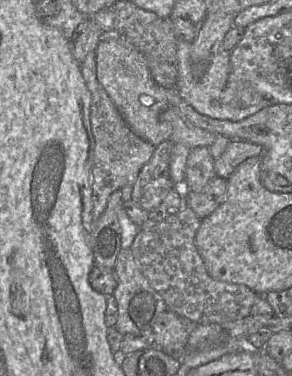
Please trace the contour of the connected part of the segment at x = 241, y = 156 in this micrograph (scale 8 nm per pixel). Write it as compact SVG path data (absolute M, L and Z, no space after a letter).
M230 141L225 152L214 160L217 177L227 179L245 160L262 155L263 148L246 141Z

